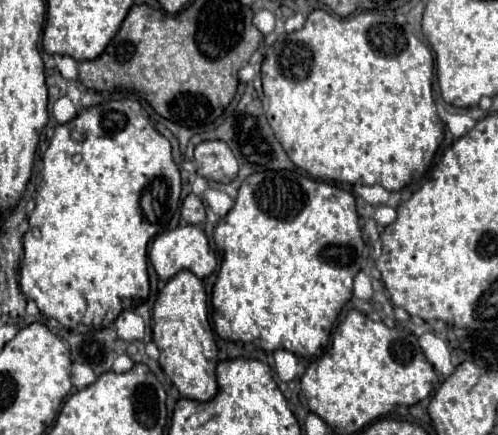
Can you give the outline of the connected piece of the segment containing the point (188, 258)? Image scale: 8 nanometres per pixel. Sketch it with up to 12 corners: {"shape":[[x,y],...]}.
{"shape":[[197,225],[155,237],[149,261],[169,281],[181,269],[207,277],[217,267]]}

